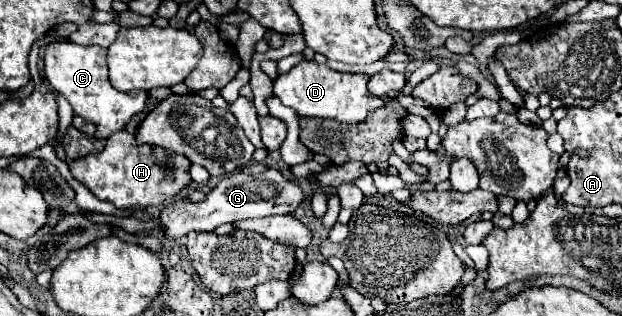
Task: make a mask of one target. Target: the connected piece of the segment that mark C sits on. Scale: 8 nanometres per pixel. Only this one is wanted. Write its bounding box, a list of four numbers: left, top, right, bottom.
[45,43,149,141]

